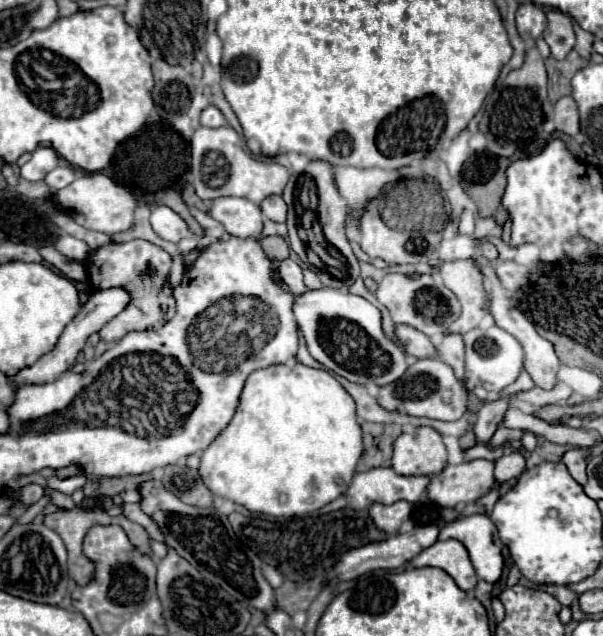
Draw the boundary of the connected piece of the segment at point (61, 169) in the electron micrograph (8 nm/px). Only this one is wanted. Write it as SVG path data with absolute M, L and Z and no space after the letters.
M61 162L55 170L51 170L45 178L45 184L49 184L53 190L61 190L61 188L65 188L67 184L71 184L73 180L75 180L75 168L73 166L69 166L69 164L65 164L65 162Z

